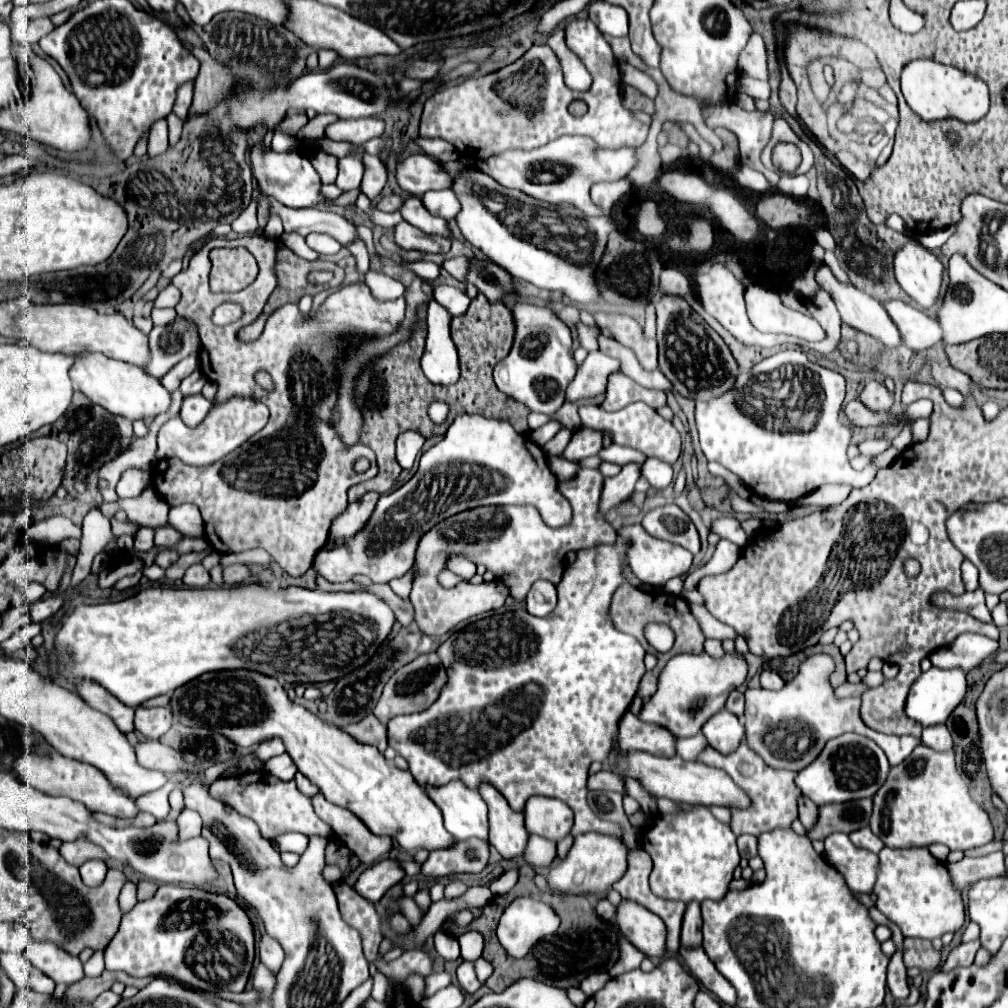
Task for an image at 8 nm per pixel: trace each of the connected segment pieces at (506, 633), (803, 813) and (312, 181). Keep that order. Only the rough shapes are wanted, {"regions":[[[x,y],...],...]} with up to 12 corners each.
{"regions":[[[630,542],[580,550],[546,618],[476,620],[394,716],[414,780],[588,806],[644,676],[610,616]],[[804,794],[798,800],[800,822],[806,830],[818,818],[818,806]],[[252,146],[264,196],[286,206],[332,204],[304,154]]]}

